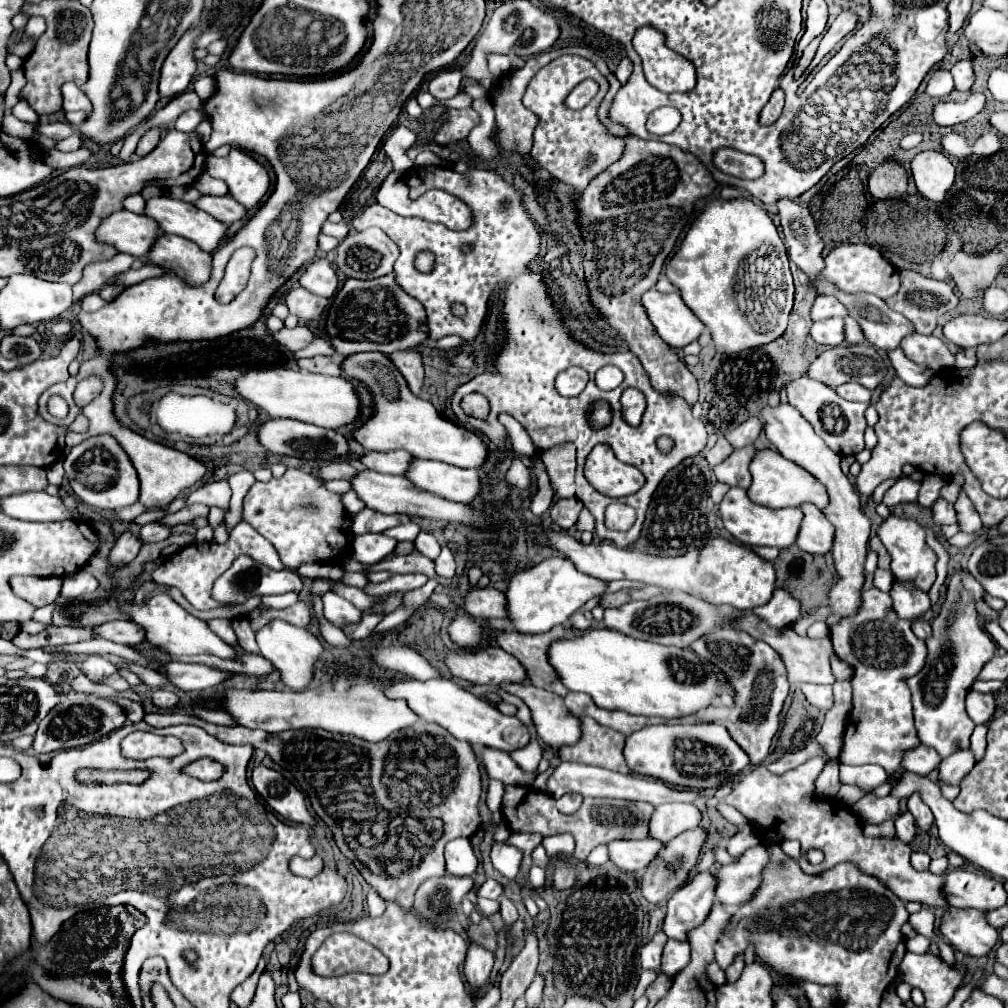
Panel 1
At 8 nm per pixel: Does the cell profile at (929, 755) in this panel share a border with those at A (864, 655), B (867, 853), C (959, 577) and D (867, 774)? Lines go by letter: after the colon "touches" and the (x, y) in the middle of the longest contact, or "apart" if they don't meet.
A: touches (905, 753)
B: apart
C: touches (932, 748)
D: apart

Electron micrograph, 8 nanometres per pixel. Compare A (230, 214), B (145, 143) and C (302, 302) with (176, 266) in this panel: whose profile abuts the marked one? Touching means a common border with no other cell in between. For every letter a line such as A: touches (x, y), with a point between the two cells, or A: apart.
A: apart
B: apart
C: apart

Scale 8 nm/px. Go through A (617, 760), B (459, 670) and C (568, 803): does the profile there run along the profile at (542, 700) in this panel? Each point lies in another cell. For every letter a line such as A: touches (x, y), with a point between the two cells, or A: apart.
A: touches (579, 740)
B: touches (515, 683)
C: apart

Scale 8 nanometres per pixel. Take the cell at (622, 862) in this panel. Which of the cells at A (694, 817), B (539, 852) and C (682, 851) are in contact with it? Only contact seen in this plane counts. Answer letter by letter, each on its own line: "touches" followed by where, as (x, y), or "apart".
A: touches (657, 839)
B: apart
C: touches (654, 859)

